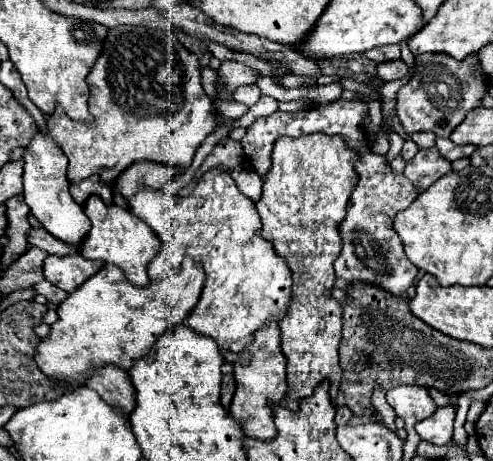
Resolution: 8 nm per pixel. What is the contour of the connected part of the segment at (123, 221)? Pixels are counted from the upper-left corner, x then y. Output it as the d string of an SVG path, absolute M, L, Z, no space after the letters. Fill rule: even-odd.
M93 194L85 202L83 208L91 220L91 230L79 244L79 252L83 254L83 258L115 264L125 272L125 276L131 284L145 286L149 282L147 264L153 260L153 256L159 252L159 246L161 246L157 234L143 220L135 218L127 208L121 208L115 204L107 206L97 194Z

